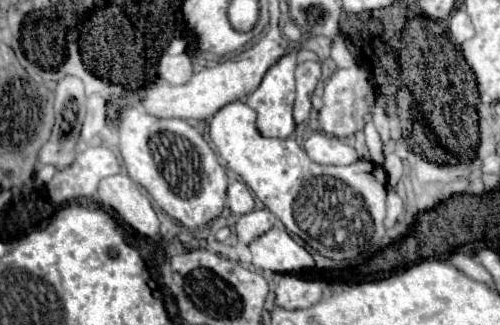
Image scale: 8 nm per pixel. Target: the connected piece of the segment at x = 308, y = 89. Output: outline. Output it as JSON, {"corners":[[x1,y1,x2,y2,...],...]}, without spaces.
{"corners":[[304,61,296,67,296,103,294,103,294,121,304,123,310,115,310,99,320,81,322,67,318,61]]}

